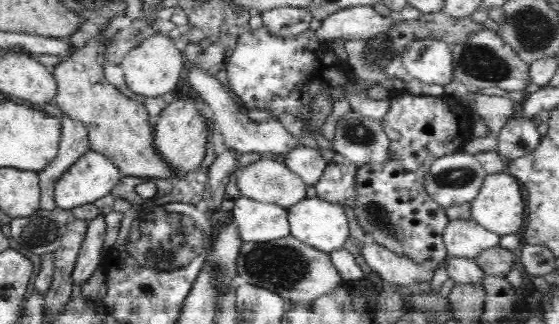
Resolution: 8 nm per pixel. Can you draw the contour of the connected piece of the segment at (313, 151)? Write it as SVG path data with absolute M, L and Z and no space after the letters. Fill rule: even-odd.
M308 147L292 149L285 155L284 163L290 171L299 175L307 186L316 185L329 164L317 148Z

